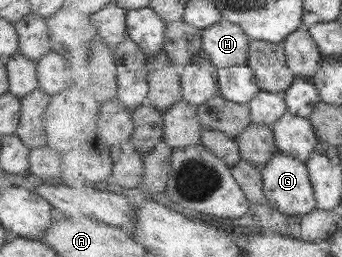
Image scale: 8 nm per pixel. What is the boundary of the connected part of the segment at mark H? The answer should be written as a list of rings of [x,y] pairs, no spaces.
[[[221,21],[203,29],[203,50],[219,69],[248,65],[251,36],[238,24]]]

